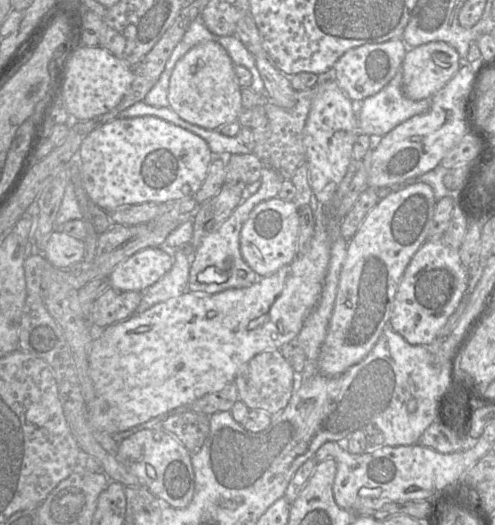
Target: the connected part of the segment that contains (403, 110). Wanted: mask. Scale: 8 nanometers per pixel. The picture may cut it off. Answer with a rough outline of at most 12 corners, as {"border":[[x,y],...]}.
{"border":[[399,71],[357,106],[360,133],[382,138],[427,112],[404,95]]}

